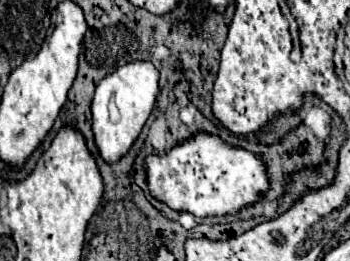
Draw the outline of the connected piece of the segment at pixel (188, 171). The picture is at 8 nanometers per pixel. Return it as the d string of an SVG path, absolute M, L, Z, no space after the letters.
M203 129L195 131L181 145L171 147L165 155L151 153L143 159L147 187L153 199L173 211L187 211L195 217L235 215L257 203L269 191L267 167L261 155L225 143L219 135Z

